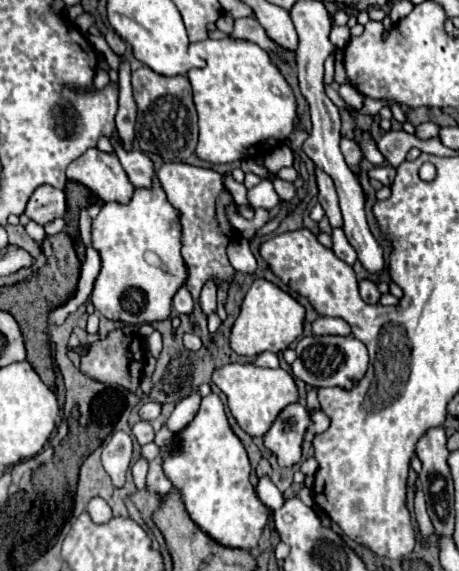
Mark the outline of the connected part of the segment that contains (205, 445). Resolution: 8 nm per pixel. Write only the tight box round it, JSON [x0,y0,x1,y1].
[162,394,272,552]

